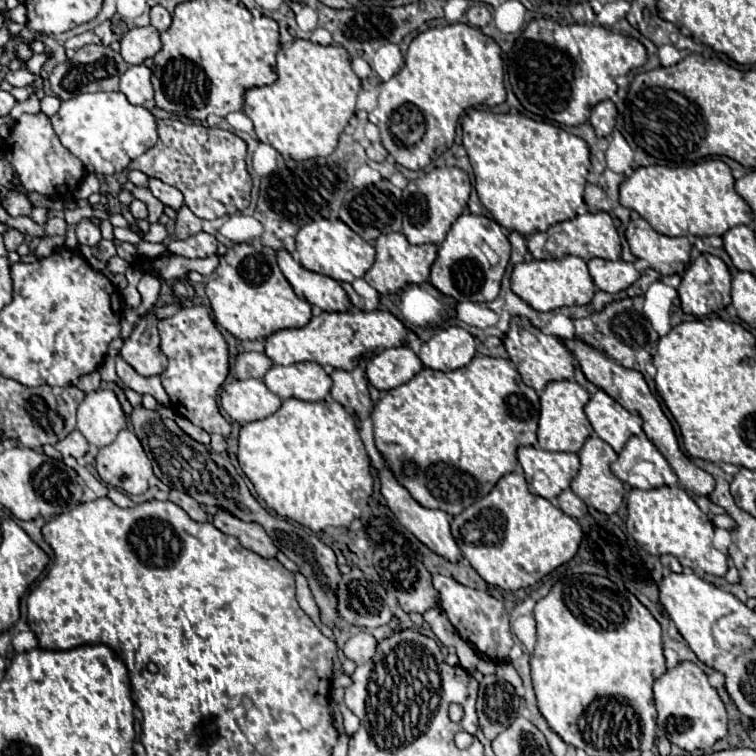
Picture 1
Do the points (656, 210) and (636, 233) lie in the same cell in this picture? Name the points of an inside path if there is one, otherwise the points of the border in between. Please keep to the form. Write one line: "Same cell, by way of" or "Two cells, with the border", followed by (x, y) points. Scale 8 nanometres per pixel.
Two cells, with the border (638, 216), (646, 219), (662, 235), (667, 235), (668, 237), (687, 237)

